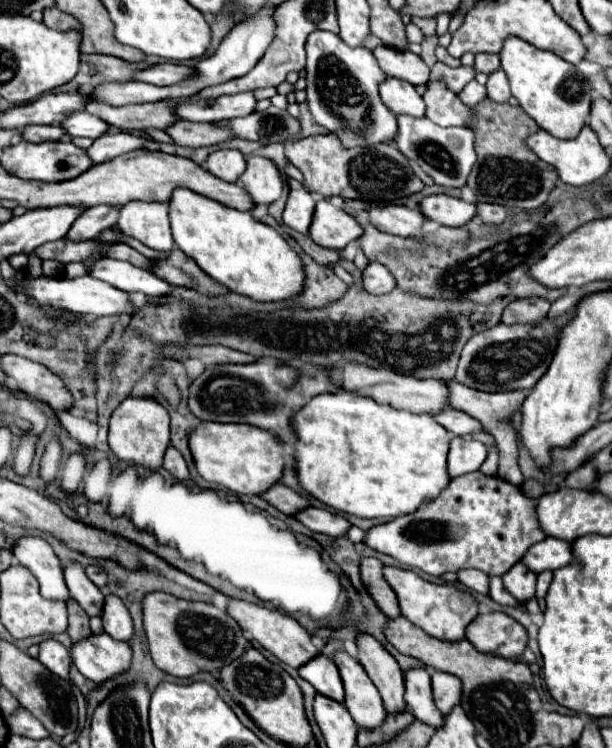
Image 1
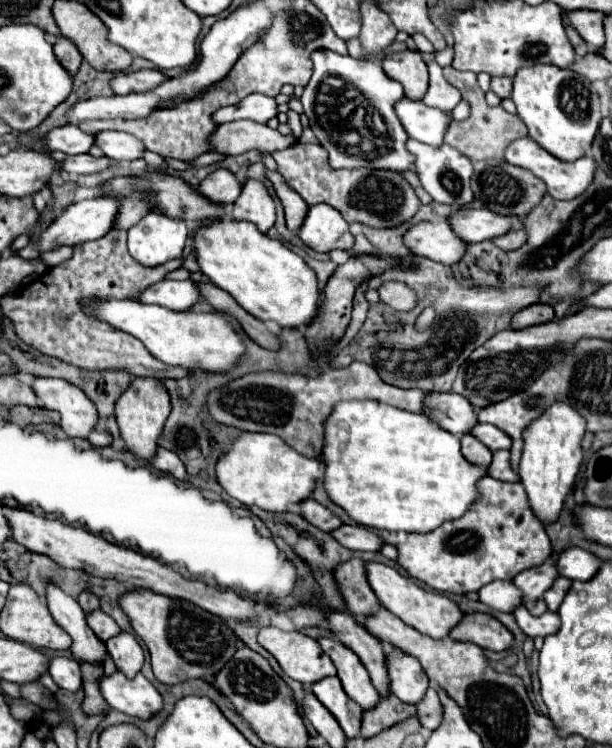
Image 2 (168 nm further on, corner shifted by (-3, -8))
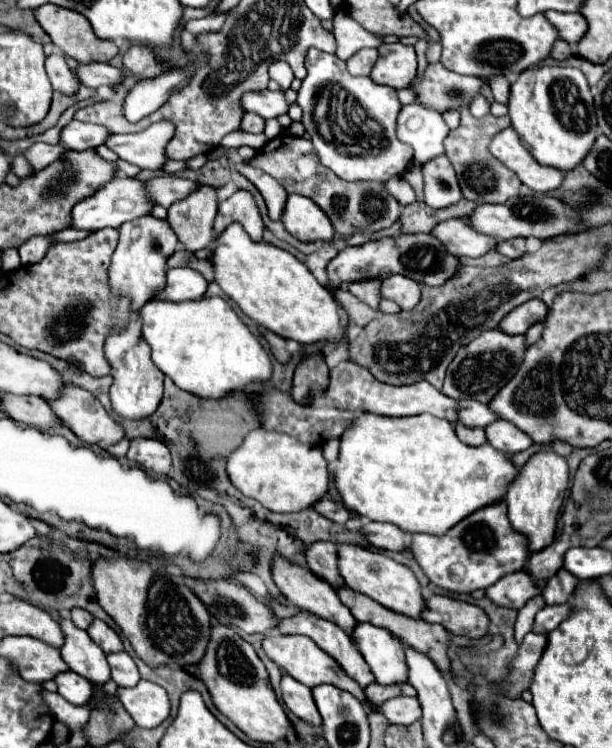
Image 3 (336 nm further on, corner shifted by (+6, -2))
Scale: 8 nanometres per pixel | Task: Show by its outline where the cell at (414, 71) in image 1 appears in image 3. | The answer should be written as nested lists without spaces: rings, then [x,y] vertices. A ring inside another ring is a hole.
[[[400,42],[382,44],[378,48],[378,62],[374,64],[370,78],[376,84],[400,90],[412,84],[412,78],[416,78],[416,70],[418,62],[414,46],[404,46]]]

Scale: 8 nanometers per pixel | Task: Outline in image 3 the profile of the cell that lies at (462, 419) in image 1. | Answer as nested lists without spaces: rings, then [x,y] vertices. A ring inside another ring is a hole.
[[[496,420],[490,426],[486,426],[486,436],[494,448],[498,448],[510,456],[516,452],[522,452],[534,444],[530,438],[526,438],[524,432],[520,432],[516,426],[512,426],[506,420]]]

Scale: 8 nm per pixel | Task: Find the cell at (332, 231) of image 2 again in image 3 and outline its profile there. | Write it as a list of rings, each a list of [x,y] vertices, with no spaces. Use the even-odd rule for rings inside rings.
[[[288,194],[282,224],[292,236],[304,242],[330,242],[334,236],[328,216],[312,200],[298,194]]]

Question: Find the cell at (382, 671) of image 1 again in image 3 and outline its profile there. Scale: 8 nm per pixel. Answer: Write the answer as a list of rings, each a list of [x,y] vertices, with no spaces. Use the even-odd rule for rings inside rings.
[[[276,554],[272,558],[272,578],[274,578],[278,590],[286,596],[288,602],[292,602],[294,606],[298,606],[300,610],[308,610],[308,612],[312,612],[316,616],[322,616],[322,618],[326,618],[326,620],[342,626],[352,636],[352,630],[356,626],[356,620],[350,614],[350,610],[338,600],[334,588],[328,586],[328,582],[324,582],[322,578],[316,578],[310,570],[306,570],[306,568],[302,568],[298,564],[292,564],[290,560],[286,560],[280,554]]]

